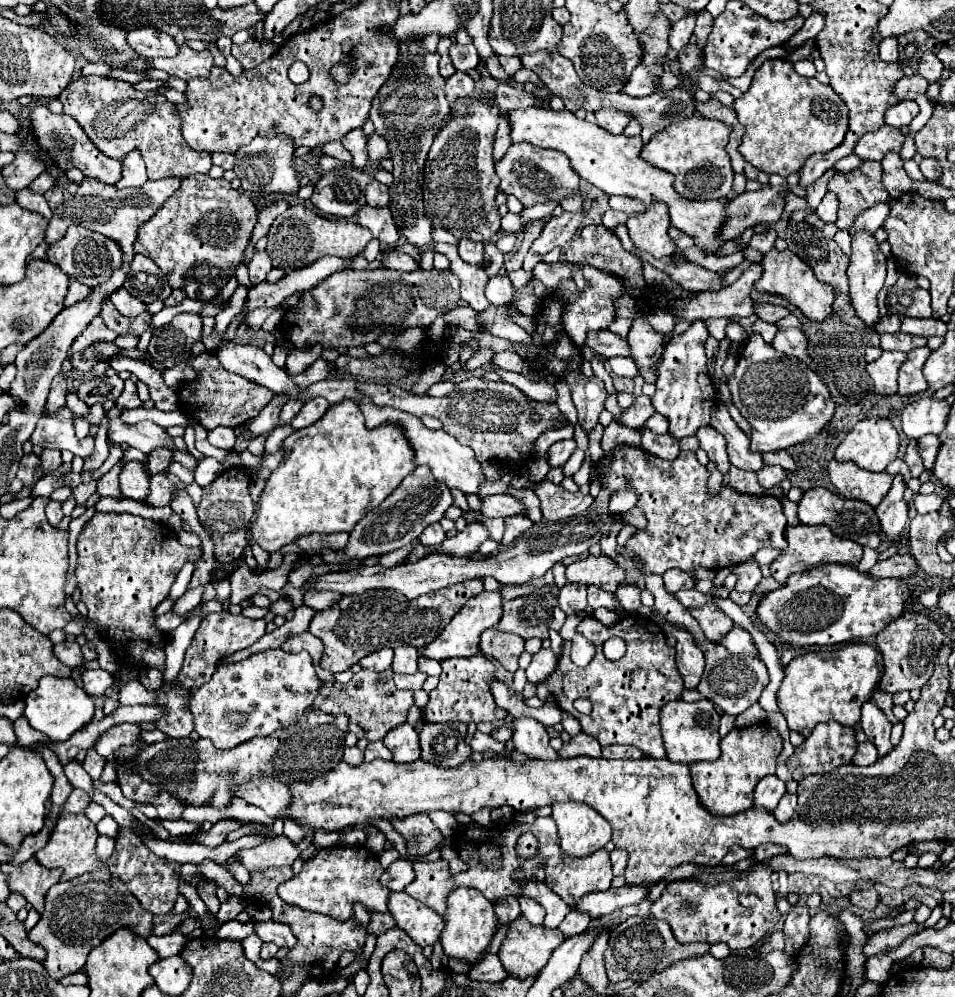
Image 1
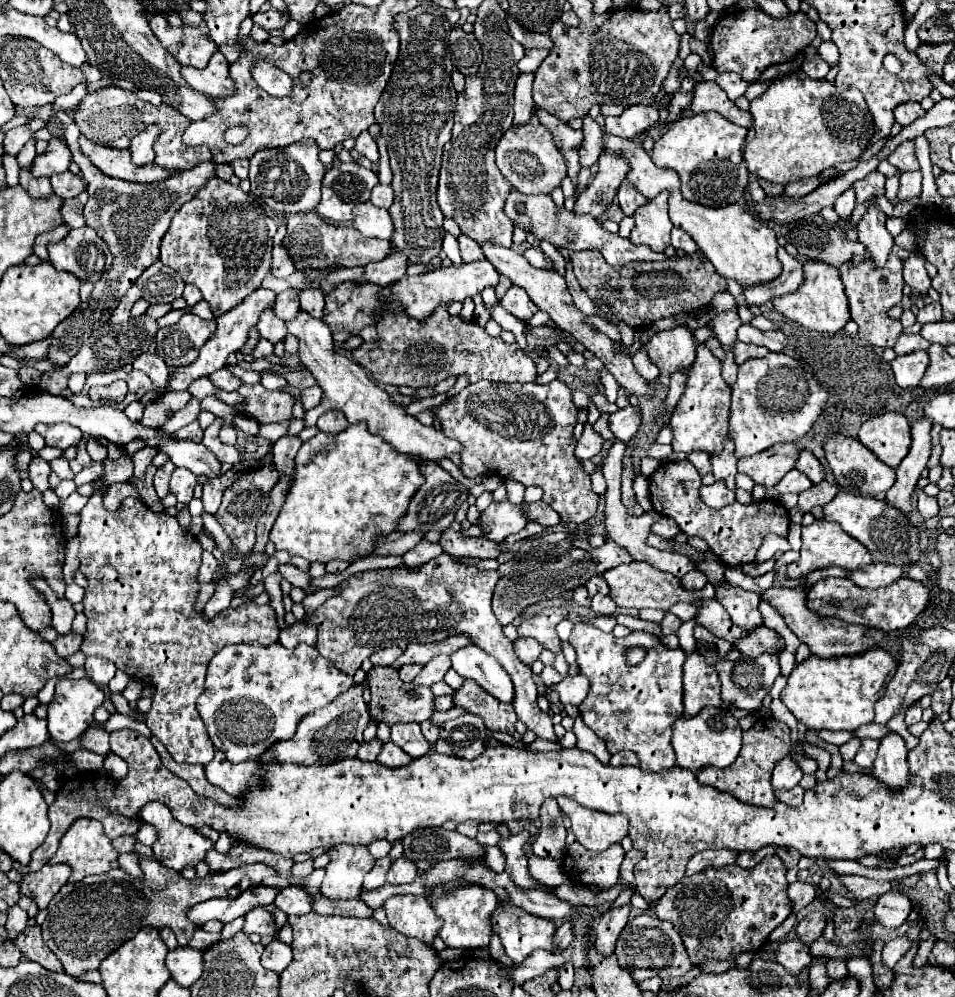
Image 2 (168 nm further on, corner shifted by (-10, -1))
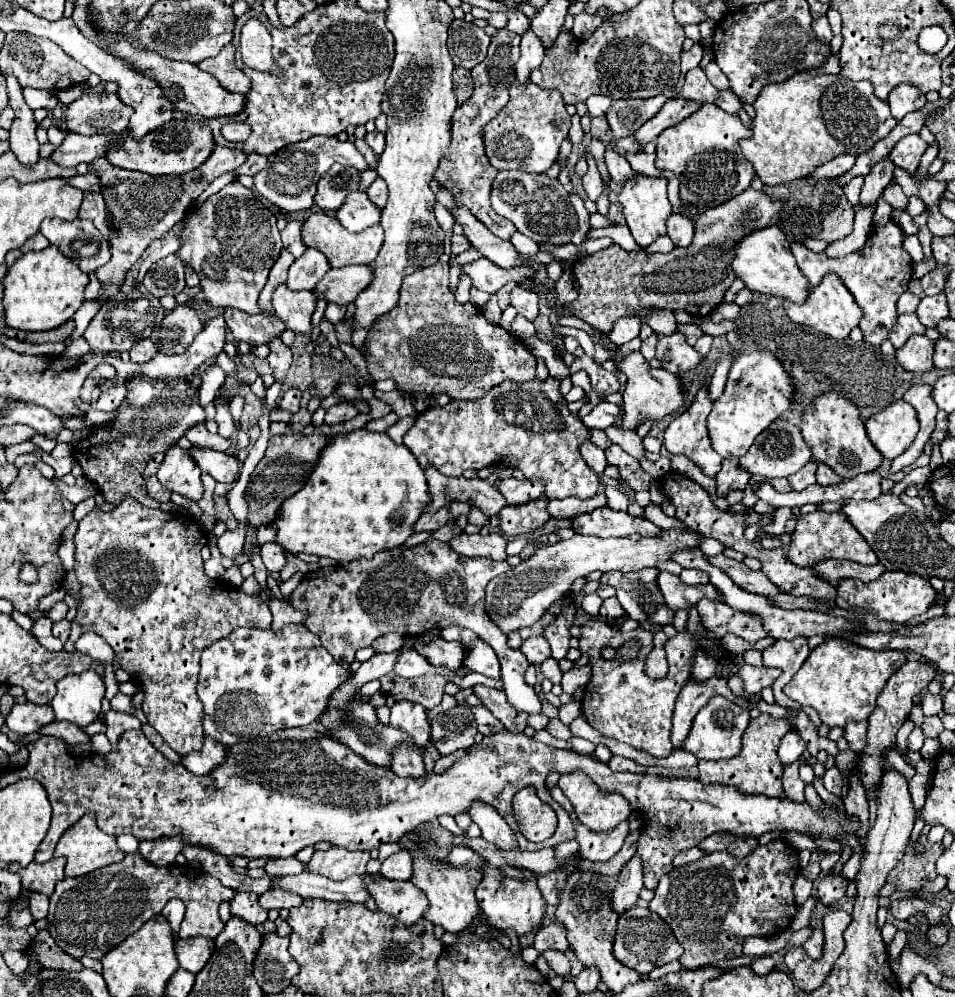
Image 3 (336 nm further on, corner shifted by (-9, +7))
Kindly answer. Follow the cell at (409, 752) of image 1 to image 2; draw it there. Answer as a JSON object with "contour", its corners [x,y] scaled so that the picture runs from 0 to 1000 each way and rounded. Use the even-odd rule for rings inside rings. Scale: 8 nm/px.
{"contour":[[[418,724],[409,728],[409,744],[422,750],[430,760],[441,760],[449,754],[449,744],[441,736],[437,724]]]}

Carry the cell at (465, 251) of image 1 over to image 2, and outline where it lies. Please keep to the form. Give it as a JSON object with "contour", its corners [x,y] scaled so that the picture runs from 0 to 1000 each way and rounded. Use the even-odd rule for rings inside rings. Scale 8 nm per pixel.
{"contour":[[[481,237],[481,251],[483,251],[483,259],[485,263],[495,263],[495,261],[506,261],[506,253],[504,253],[504,247],[497,245],[493,239],[489,237]]]}

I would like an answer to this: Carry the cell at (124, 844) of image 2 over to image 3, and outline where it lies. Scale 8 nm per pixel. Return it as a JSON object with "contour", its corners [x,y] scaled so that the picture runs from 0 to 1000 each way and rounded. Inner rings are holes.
{"contour":[[[136,855],[136,857],[132,857],[132,861],[128,865],[119,867],[119,869],[98,873],[90,879],[63,883],[59,887],[57,897],[52,899],[52,913],[50,913],[48,923],[50,923],[52,939],[57,941],[59,949],[65,951],[69,957],[73,957],[82,963],[86,959],[105,963],[111,955],[115,955],[119,949],[124,949],[128,943],[132,943],[136,937],[140,937],[153,923],[157,923],[157,919],[165,919],[178,901],[188,901],[195,909],[193,925],[188,929],[188,941],[203,941],[203,939],[226,941],[235,931],[232,923],[228,921],[228,909],[230,909],[230,905],[235,905],[243,899],[245,899],[245,893],[232,889],[232,885],[228,881],[216,877],[209,871],[188,869],[188,867],[165,871],[165,869],[157,869],[157,865],[153,865],[153,861],[149,861],[149,857]]]}

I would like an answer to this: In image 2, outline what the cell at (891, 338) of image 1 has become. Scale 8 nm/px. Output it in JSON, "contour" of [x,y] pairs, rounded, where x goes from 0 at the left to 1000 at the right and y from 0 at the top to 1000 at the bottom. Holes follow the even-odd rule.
{"contour":[[[943,335],[935,347],[939,355],[952,355],[958,351],[971,351],[973,343],[964,335]]]}

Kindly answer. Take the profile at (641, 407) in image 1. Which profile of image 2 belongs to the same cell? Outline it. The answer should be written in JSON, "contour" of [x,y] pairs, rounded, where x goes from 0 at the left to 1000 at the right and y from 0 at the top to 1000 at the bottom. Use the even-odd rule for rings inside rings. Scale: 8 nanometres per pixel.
{"contour":[[[657,407],[657,409],[646,411],[644,415],[638,415],[636,423],[638,423],[638,431],[644,435],[644,439],[654,443],[667,435],[669,425],[671,425],[671,415],[667,409]]]}

